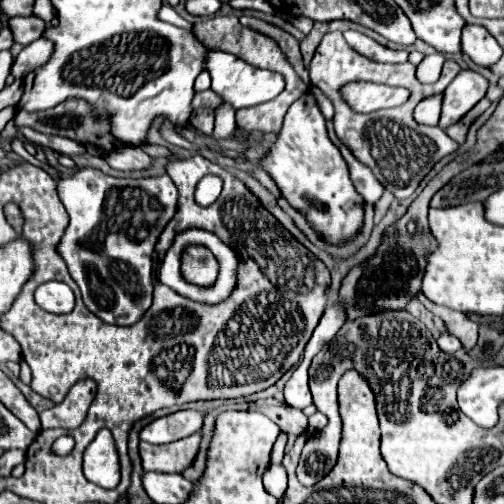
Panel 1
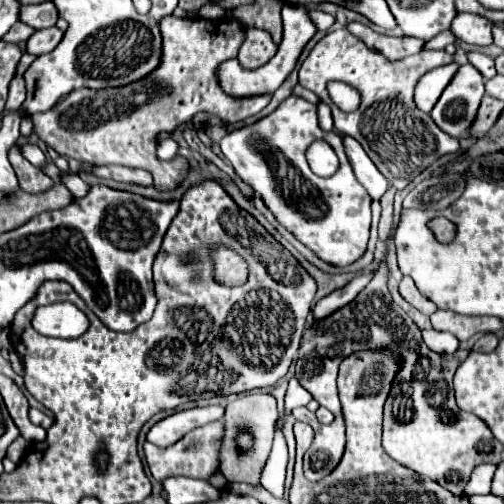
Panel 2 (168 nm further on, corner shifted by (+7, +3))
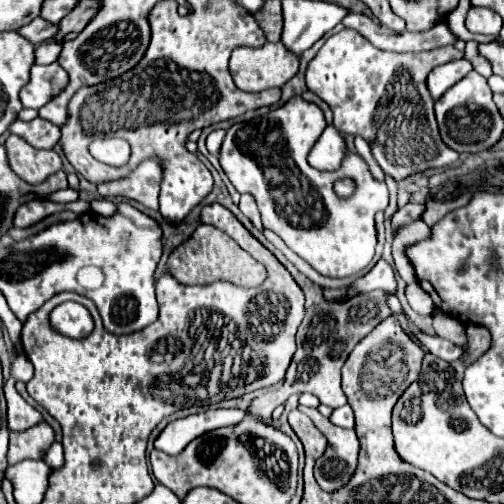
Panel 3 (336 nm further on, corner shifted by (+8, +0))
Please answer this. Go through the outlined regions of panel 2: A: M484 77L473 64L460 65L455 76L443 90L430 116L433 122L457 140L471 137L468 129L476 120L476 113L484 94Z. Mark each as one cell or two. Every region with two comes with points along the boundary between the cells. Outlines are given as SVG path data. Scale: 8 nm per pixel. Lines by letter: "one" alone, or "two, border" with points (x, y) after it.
A: one

